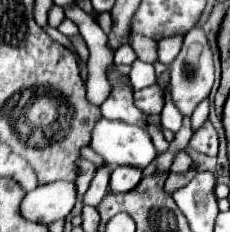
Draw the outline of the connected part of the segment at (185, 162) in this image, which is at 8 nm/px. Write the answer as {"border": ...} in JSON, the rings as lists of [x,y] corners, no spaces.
{"border":[[[180,150],[180,152],[174,156],[172,172],[186,172],[186,170],[190,168],[190,164],[192,164],[192,158],[190,158],[184,150]]]}

